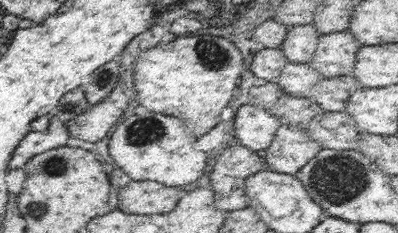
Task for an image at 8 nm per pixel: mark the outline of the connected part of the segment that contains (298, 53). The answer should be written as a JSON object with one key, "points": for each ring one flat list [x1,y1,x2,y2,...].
{"points":[[313,24,290,26,281,48,287,61,311,64,320,34]]}

